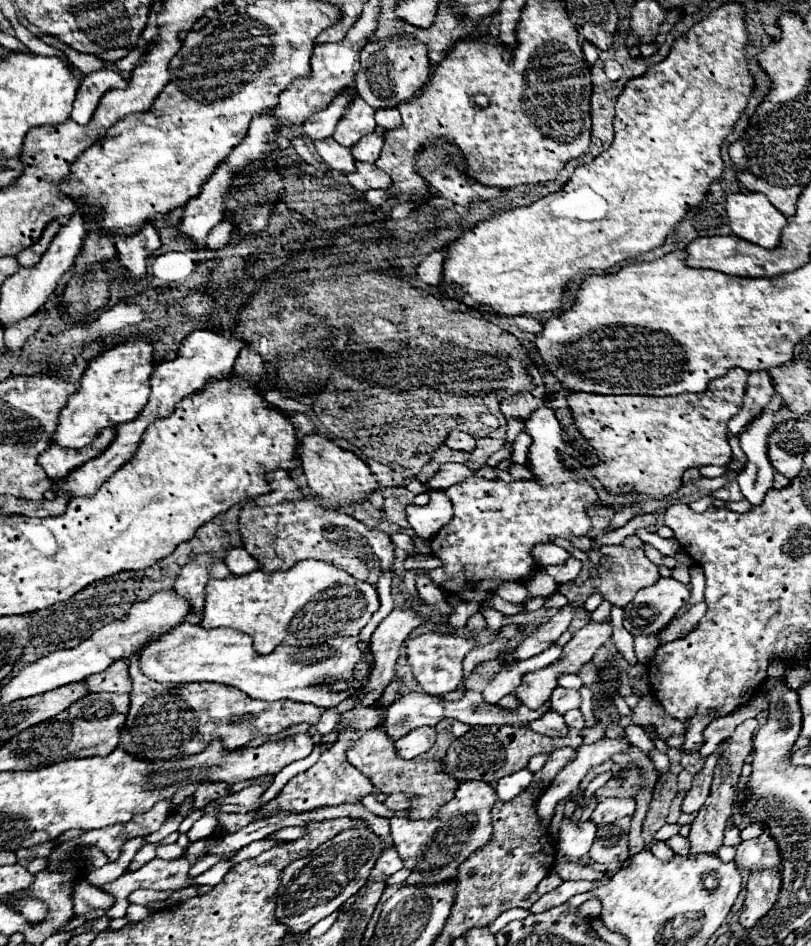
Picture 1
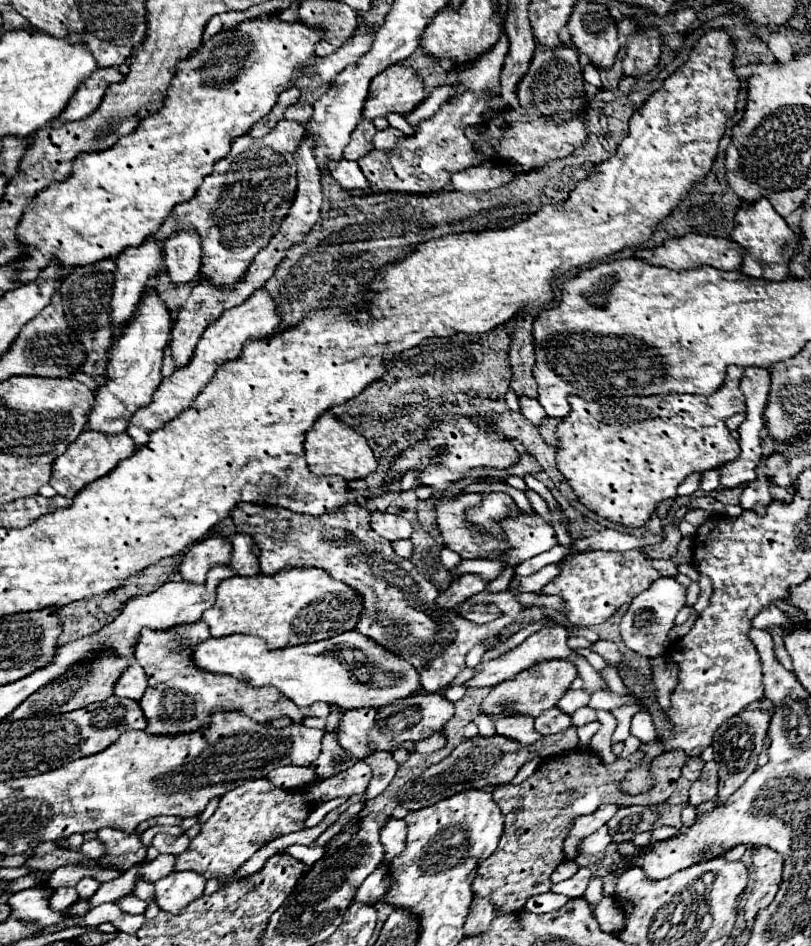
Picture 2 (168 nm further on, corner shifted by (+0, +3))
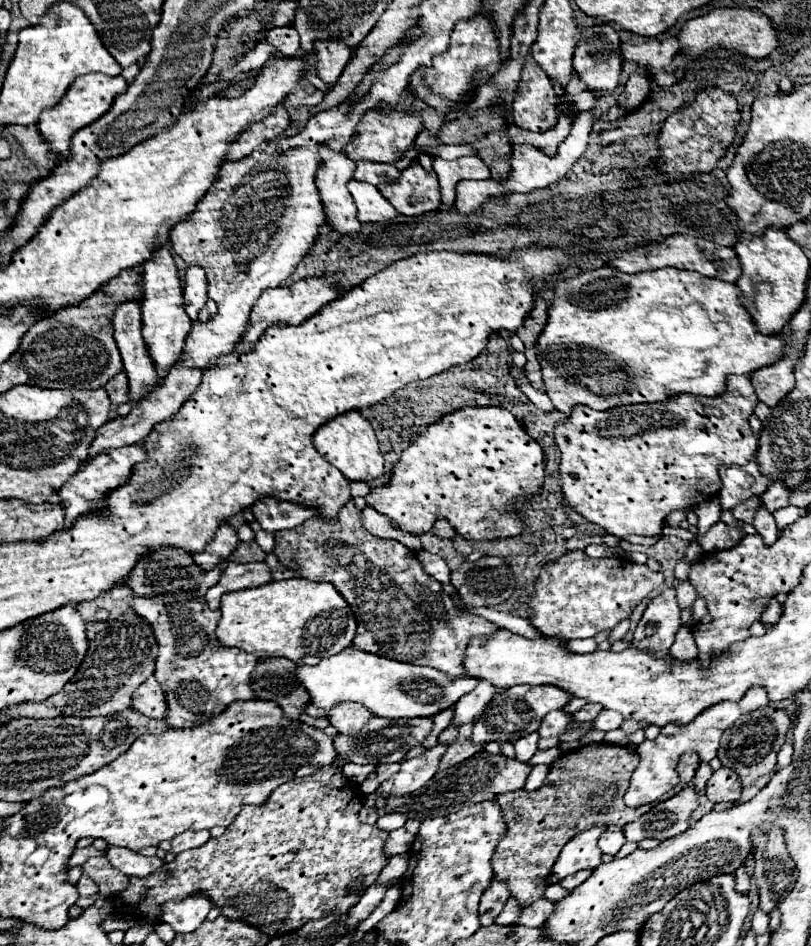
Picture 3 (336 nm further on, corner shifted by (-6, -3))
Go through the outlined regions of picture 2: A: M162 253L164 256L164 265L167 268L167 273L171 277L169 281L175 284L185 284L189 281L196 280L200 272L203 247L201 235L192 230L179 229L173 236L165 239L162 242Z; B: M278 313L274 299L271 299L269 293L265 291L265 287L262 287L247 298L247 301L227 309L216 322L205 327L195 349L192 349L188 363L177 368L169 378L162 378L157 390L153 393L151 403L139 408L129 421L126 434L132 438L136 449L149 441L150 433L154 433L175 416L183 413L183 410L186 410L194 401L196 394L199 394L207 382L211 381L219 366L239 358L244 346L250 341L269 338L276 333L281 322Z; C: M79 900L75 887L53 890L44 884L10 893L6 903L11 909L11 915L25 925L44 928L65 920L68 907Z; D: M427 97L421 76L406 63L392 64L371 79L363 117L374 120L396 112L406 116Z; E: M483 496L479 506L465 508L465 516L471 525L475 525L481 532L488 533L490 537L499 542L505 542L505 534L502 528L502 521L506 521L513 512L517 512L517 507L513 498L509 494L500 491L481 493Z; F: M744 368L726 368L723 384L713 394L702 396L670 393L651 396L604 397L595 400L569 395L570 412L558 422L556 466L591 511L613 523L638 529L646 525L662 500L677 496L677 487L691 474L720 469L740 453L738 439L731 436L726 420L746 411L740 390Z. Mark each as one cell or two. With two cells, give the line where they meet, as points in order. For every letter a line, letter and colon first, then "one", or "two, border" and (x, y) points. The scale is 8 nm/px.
A: one
B: one
C: two, border (54, 890), (50, 896), (49, 904), (53, 909), (66, 912)
D: one
E: one
F: one

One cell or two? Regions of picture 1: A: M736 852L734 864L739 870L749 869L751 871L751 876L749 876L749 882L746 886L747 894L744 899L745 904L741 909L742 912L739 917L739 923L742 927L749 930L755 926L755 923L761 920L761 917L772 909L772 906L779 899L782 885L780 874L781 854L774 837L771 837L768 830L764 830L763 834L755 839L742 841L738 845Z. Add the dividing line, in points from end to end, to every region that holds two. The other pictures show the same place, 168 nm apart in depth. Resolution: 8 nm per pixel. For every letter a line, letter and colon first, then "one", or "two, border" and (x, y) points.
A: two, border (779, 870), (776, 868), (760, 868), (751, 872)

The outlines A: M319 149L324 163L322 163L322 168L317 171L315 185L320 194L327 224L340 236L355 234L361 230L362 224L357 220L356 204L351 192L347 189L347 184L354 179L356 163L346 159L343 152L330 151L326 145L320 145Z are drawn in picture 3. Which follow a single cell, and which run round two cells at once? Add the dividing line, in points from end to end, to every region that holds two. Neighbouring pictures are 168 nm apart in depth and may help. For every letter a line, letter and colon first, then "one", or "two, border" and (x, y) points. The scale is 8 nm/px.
A: one

